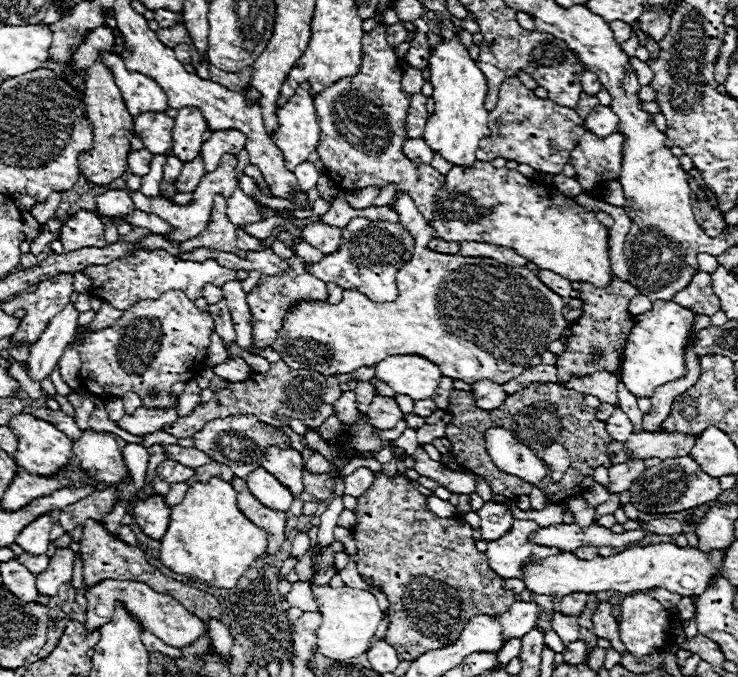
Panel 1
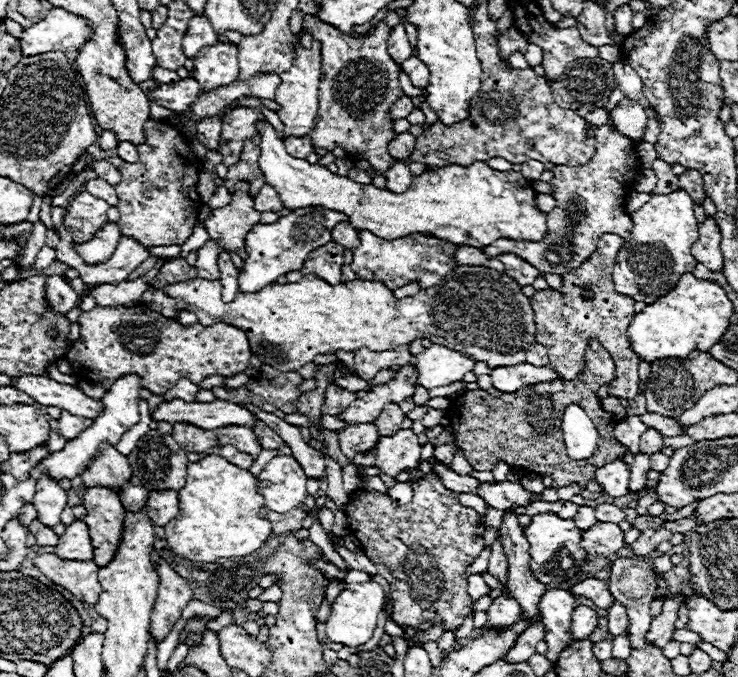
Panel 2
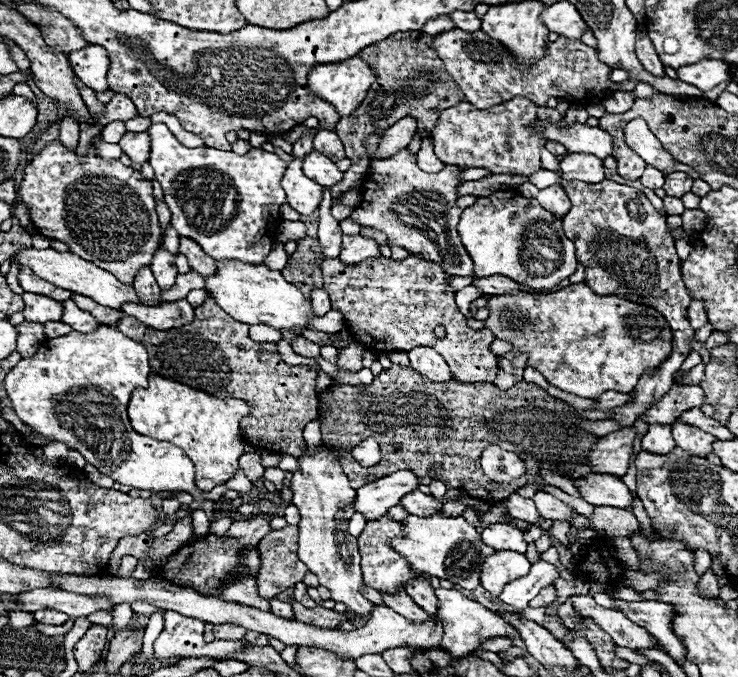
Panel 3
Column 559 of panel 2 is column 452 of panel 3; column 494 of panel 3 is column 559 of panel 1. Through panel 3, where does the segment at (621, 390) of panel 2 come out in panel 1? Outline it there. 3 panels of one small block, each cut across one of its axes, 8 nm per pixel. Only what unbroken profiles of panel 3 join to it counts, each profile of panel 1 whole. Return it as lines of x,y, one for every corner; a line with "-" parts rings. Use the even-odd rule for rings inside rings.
612,278
612,284
608,288
596,288
588,282
584,282
578,294
584,302
584,308
582,308
580,320
576,320
572,326
568,326
566,332
560,336
560,340
566,344
566,350
562,354
558,354
558,362
556,362
558,376
562,380
568,380
570,376
584,376
584,374
592,374
598,370
620,374
626,338
634,324
634,318
626,306
634,296
638,296
636,286
632,286
630,282
-
594,352
600,352
598,360
594,360
594,356
592,356

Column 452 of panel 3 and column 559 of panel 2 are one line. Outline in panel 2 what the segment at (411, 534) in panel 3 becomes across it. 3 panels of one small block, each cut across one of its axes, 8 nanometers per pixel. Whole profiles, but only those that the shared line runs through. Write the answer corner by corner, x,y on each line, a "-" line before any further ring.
544,512
532,516
530,524
524,528
524,536
530,544
530,570
534,578
542,584
564,582
574,576
580,566
586,562
586,550
580,546
580,530
574,526
574,520
562,520
554,512

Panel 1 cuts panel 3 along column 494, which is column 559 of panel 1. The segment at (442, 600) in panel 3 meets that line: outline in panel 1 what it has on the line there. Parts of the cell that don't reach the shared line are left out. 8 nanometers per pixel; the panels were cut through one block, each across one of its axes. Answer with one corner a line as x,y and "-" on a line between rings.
560,612
552,614
552,630
562,638
562,642
568,646
578,640
578,618
576,616
564,616

